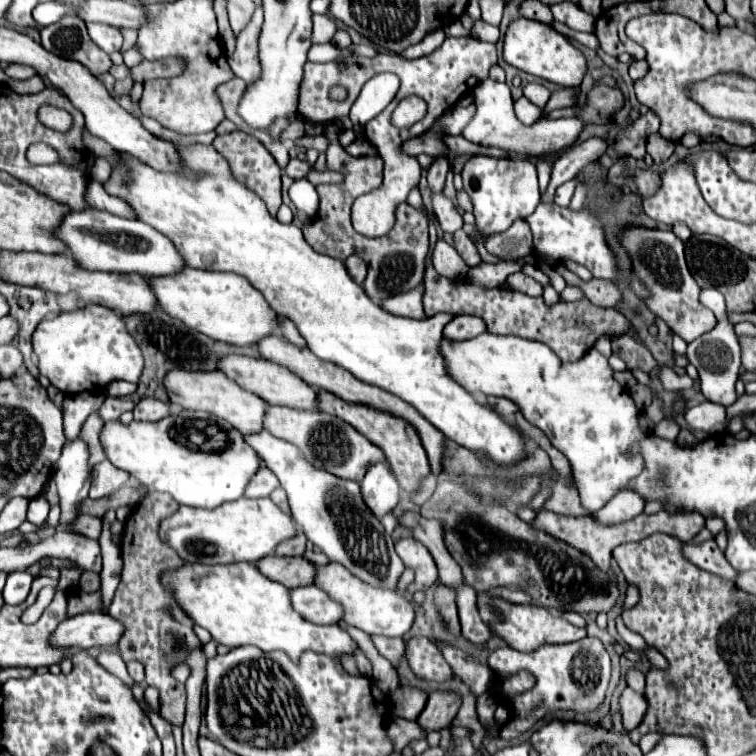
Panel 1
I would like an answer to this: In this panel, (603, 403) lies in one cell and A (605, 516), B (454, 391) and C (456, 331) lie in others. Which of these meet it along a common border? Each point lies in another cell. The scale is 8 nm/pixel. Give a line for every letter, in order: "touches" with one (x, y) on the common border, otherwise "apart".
A: touches (608, 500)
B: touches (448, 373)
C: touches (463, 339)

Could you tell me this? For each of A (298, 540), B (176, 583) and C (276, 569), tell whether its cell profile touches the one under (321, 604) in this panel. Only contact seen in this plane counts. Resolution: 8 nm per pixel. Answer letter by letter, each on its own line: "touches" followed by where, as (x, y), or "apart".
A: apart
B: touches (303, 616)
C: touches (300, 585)

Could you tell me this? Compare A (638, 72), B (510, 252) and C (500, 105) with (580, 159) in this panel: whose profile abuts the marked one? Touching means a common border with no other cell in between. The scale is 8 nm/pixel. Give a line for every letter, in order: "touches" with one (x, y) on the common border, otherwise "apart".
A: apart
B: apart
C: touches (565, 150)

